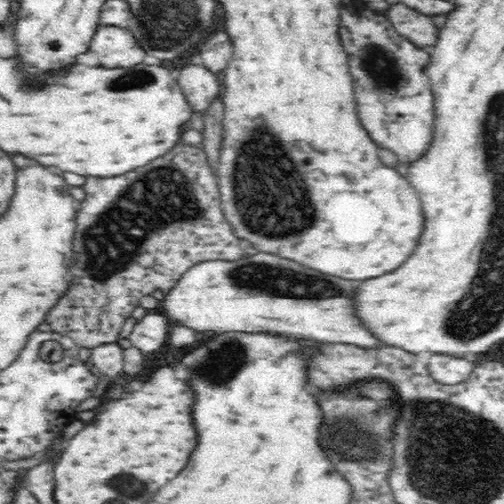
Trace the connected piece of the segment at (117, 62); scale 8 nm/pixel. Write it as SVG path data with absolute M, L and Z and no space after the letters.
M102 26L92 40L90 51L98 56L101 67L106 68L134 67L147 56L129 29L116 26Z

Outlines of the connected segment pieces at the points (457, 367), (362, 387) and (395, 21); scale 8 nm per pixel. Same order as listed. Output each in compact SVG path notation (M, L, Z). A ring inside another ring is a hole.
M434 355L428 362L430 376L438 383L448 386L465 383L473 372L474 364L450 356Z
M364 378L344 390L340 388L316 392L316 404L322 408L318 442L324 448L324 456L328 456L334 470L350 484L354 498L366 496L368 490L388 492L388 476L394 472L394 428L403 416L401 396L396 386L392 388L383 378ZM348 456L352 456L352 462L348 462Z
M400 2L389 5L385 14L392 27L414 45L431 49L436 44L438 30L430 15Z

